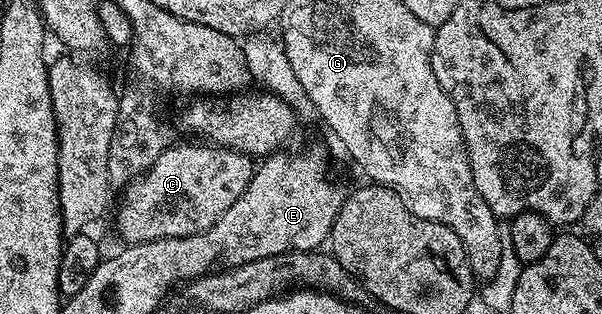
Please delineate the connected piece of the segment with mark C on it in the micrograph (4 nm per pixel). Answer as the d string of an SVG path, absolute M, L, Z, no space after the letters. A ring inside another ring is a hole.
M191 143L167 147L147 172L122 188L123 200L115 215L115 227L124 244L201 233L212 227L221 213L245 193L257 170L252 156L214 145L199 146L203 147Z

